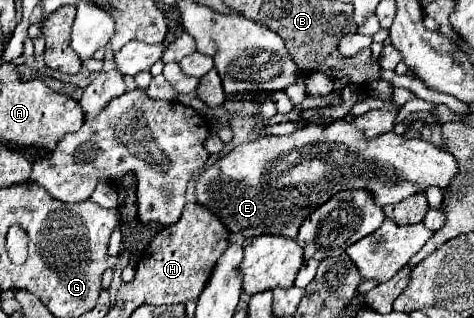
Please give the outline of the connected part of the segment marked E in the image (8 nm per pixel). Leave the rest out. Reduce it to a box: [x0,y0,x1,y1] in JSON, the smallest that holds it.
[195,119,457,239]

